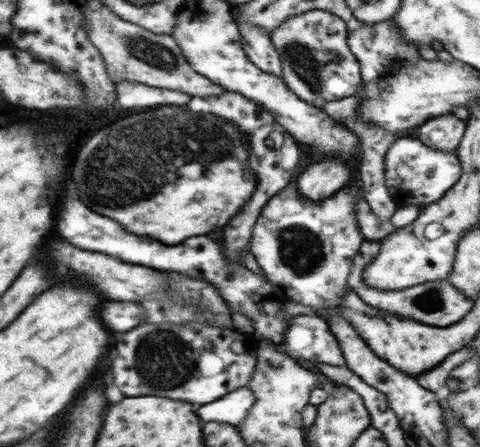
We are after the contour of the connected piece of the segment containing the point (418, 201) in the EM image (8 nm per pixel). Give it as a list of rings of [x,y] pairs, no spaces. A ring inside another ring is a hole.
[[[414,133],[398,137],[384,157],[386,188],[395,204],[400,206],[414,204],[423,208],[438,201],[462,175],[463,165],[456,151],[431,148],[419,140]]]

